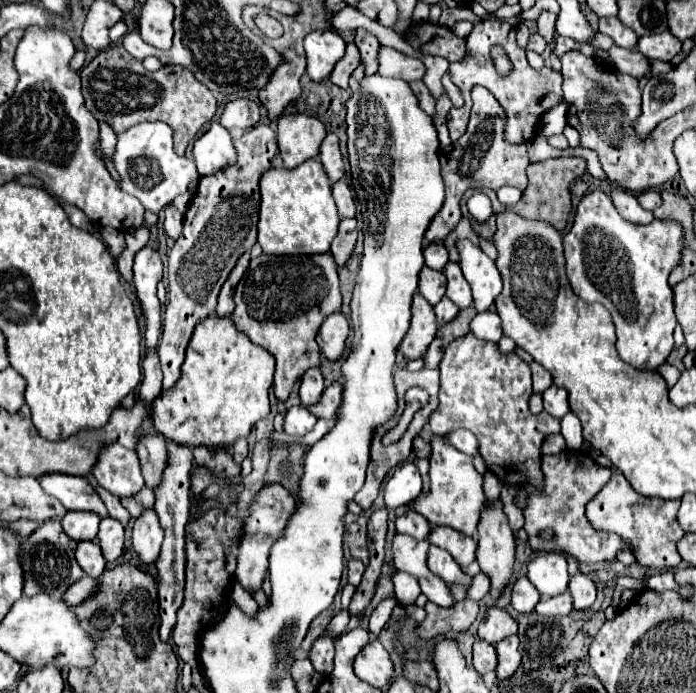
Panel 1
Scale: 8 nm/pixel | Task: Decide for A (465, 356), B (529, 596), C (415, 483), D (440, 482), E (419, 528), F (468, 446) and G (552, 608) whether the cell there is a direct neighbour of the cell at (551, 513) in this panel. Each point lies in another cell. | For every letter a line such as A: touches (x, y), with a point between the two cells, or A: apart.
A: touches (543, 478)
B: apart
C: apart
D: apart
E: apart
F: apart
G: apart

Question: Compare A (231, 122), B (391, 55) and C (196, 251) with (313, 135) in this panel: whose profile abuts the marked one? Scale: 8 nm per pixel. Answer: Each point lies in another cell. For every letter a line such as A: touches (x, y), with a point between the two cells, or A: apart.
A: apart
B: apart
C: touches (276, 139)

